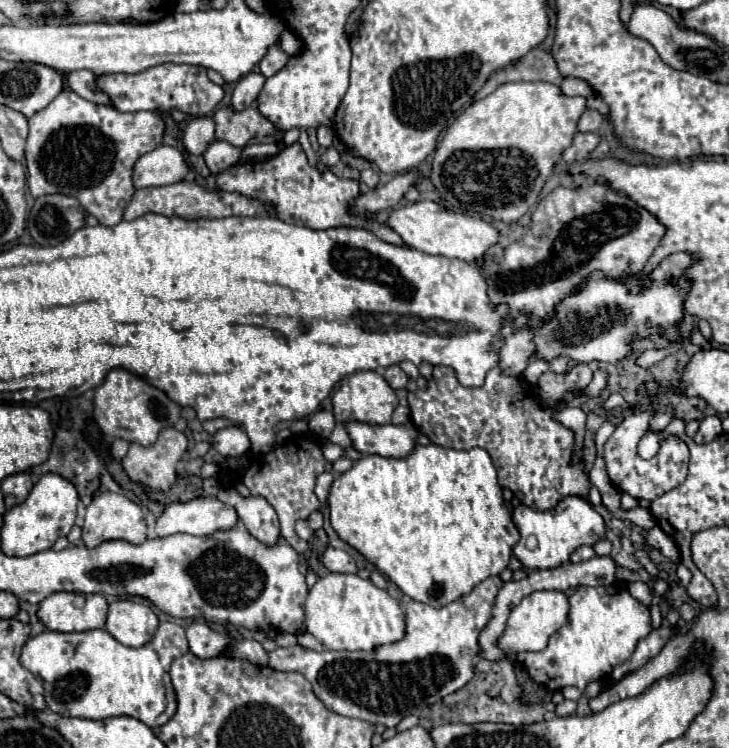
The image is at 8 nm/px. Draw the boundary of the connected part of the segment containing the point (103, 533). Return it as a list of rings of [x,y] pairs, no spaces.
[[[100,493],[92,499],[92,503],[86,507],[86,517],[82,525],[82,541],[86,547],[98,547],[104,541],[122,539],[128,543],[144,543],[146,541],[146,521],[140,505],[132,503],[130,499],[116,495],[116,493]]]

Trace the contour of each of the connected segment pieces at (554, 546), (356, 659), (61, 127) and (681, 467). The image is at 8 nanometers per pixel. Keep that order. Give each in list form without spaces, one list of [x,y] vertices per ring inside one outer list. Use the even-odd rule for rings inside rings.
[[[568,497],[550,511],[534,511],[526,505],[518,505],[512,519],[520,531],[520,541],[514,547],[514,555],[528,569],[552,569],[568,563],[568,553],[582,545],[594,545],[606,539],[606,525],[602,515],[582,497]]]
[[[488,577],[470,595],[446,607],[434,609],[426,603],[406,603],[406,637],[398,643],[376,647],[374,651],[312,651],[302,645],[276,647],[268,653],[268,667],[276,671],[302,673],[314,687],[316,697],[334,713],[396,727],[406,713],[424,709],[442,697],[458,691],[474,677],[474,661],[466,649],[480,649],[478,637],[492,619],[494,599],[504,581]],[[438,685],[438,695],[436,695]]]
[[[70,89],[60,91],[46,109],[28,119],[28,125],[26,167],[32,197],[50,193],[76,197],[82,207],[106,227],[122,221],[124,207],[136,191],[132,183],[134,163],[144,153],[160,147],[166,131],[160,113],[118,113],[112,105],[90,103]]]
[[[632,413],[624,418],[624,421],[616,427],[616,431],[610,435],[610,439],[604,445],[604,459],[606,459],[606,469],[608,469],[608,477],[612,479],[612,483],[624,491],[630,493],[634,499],[656,499],[660,497],[660,493],[668,493],[670,489],[674,489],[676,485],[680,485],[684,481],[684,477],[688,475],[688,447],[684,441],[680,441],[678,437],[668,437],[666,441],[662,441],[660,451],[652,457],[652,459],[642,459],[636,453],[636,445],[641,438],[651,431],[649,422],[652,413]]]

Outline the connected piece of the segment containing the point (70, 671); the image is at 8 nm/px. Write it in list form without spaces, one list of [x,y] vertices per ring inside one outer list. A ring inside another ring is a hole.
[[[166,621],[158,625],[150,642],[138,649],[118,643],[102,629],[82,633],[44,631],[24,643],[20,663],[40,679],[48,709],[62,717],[106,719],[130,715],[150,727],[166,709],[163,673],[169,672],[176,657],[188,651],[186,629]]]

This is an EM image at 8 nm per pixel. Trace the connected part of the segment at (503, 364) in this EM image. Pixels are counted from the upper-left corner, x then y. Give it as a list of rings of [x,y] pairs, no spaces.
[[[508,325],[502,327],[502,335],[506,341],[500,349],[500,369],[504,375],[518,377],[526,369],[528,359],[534,355],[532,335],[528,331],[512,333]]]

